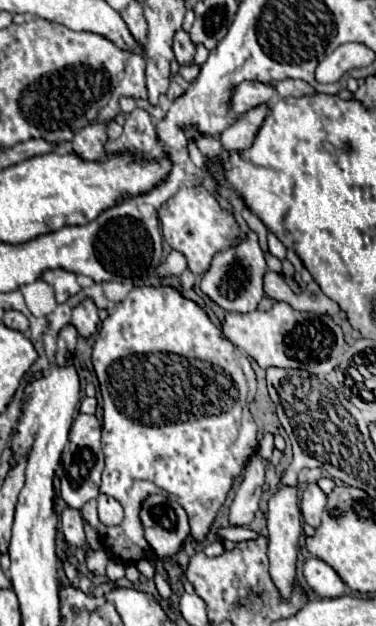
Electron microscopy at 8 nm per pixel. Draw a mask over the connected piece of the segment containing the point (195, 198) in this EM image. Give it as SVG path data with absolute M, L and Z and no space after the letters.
M200 184L182 186L168 202L162 204L158 214L160 214L164 240L168 240L168 244L174 250L186 256L188 266L194 274L204 274L210 268L214 254L228 250L230 244L238 240L240 234L234 216L218 204L216 196L210 190L206 190Z

